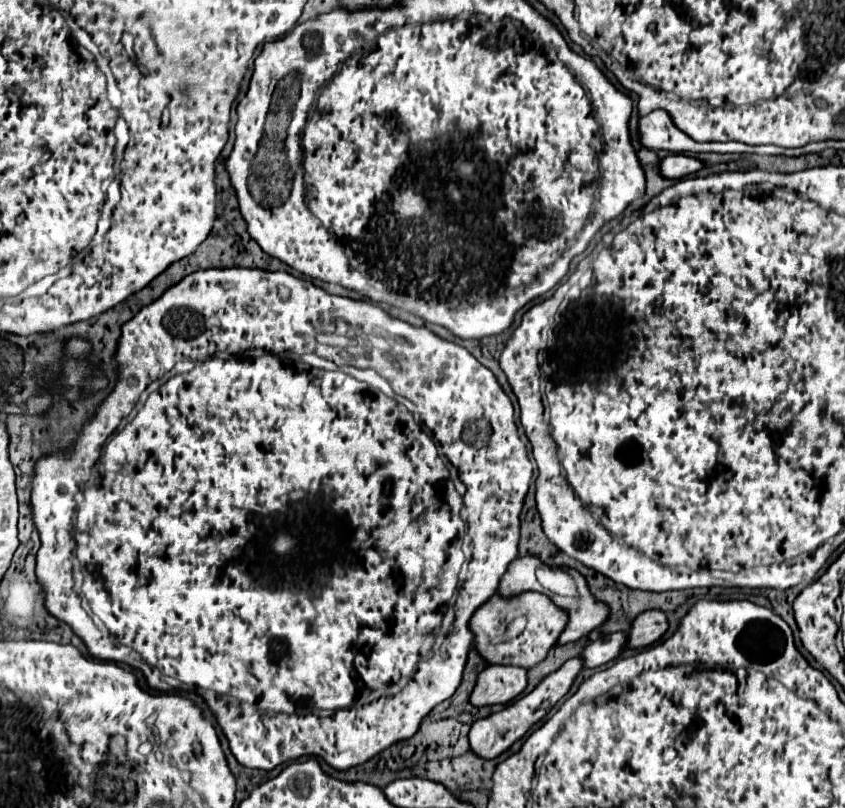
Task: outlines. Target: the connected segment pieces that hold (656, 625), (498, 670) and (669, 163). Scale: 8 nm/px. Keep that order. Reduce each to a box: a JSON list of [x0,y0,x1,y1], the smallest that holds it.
[[625,610,667,648],[469,666,527,708],[659,156,703,180]]

